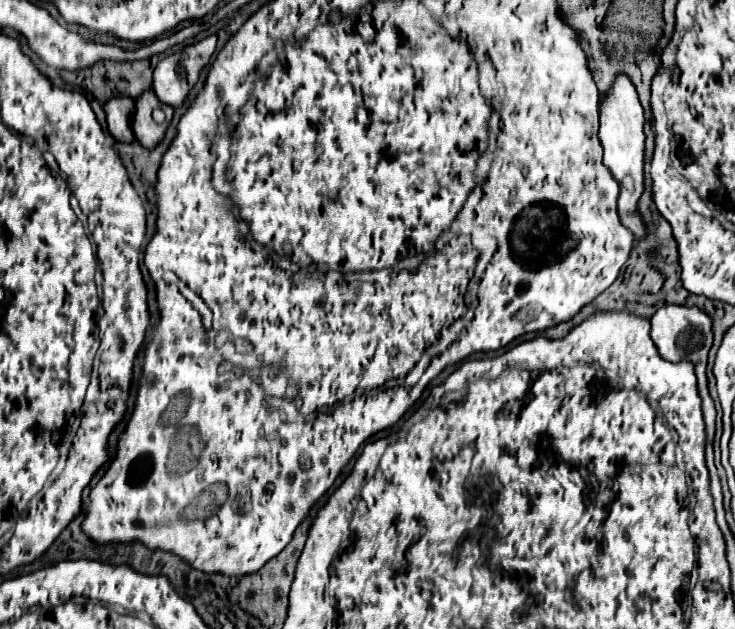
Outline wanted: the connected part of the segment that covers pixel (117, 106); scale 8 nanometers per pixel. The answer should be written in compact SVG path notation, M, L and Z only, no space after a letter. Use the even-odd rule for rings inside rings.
M128 96L110 98L104 104L104 112L106 112L108 132L114 136L114 140L132 144L134 142L134 134L132 134L130 118L132 118L132 112L134 112L134 100L128 98Z

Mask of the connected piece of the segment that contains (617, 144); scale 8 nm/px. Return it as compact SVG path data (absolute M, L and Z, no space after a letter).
M620 74L610 90L600 100L600 132L598 132L600 144L604 148L604 164L610 168L614 178L620 184L620 218L636 238L646 236L646 226L642 222L642 216L638 212L638 200L644 190L644 110L640 106L638 94L634 84L628 76Z

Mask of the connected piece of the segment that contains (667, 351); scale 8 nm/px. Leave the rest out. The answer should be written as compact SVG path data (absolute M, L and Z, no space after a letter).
M664 306L660 308L652 318L652 328L650 328L650 338L656 344L658 352L666 360L688 360L696 368L698 376L698 394L702 398L702 412L704 412L704 422L706 422L706 438L708 442L714 444L714 422L716 422L716 408L714 402L708 394L706 386L706 358L712 348L714 332L712 332L712 318L702 312L700 308L688 308L688 306Z

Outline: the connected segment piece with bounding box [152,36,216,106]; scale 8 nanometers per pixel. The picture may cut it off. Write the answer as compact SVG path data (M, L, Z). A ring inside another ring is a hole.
M208 36L164 58L154 68L154 92L168 106L180 106L190 88L198 82L200 70L208 64L216 50L216 36Z

